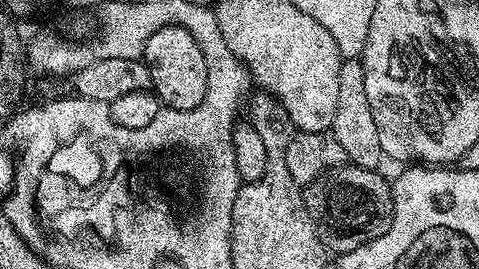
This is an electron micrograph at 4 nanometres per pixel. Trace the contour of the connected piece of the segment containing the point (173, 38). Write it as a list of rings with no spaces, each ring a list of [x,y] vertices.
[[[162,28],[149,38],[142,61],[151,75],[151,88],[162,107],[173,110],[193,110],[205,98],[207,68],[198,39],[184,28]]]

